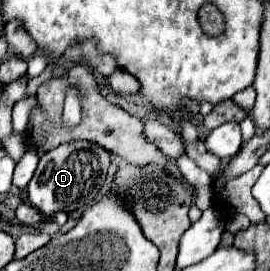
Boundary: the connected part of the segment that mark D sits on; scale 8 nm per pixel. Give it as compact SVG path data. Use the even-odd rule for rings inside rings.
M71 141L59 145L41 157L35 175L27 185L27 199L35 209L39 209L47 217L53 217L59 211L73 213L85 209L95 201L101 185L105 183L109 165L111 155L91 141Z

